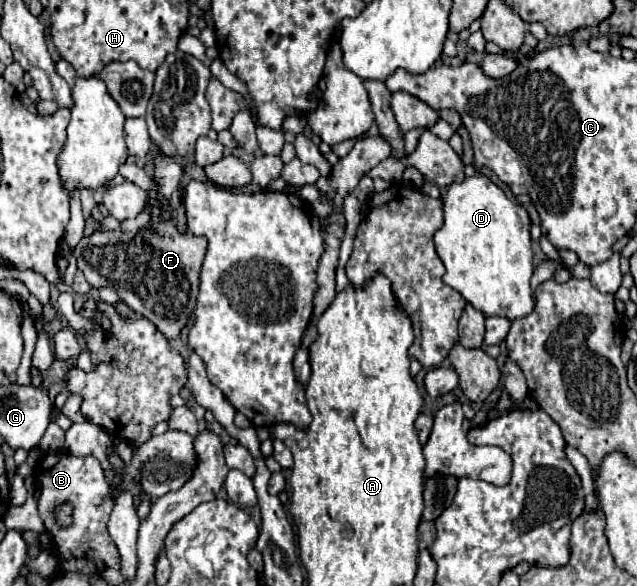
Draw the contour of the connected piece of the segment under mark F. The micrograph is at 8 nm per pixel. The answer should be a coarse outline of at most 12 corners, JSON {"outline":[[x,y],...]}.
{"outline":[[145,209],[83,237],[77,267],[177,339],[207,239]]}

